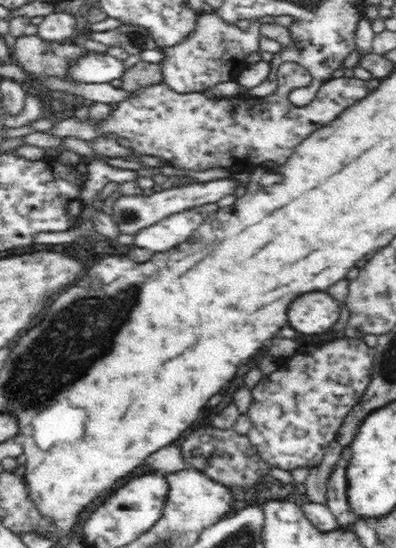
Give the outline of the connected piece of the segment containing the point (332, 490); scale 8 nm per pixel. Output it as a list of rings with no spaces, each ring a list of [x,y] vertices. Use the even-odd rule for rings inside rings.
[[[341,459],[327,482],[327,505],[336,517],[337,523],[342,525],[350,524],[355,520],[355,515],[348,506],[347,467],[348,460]]]

